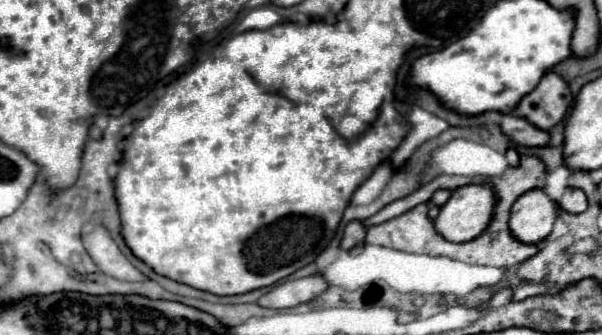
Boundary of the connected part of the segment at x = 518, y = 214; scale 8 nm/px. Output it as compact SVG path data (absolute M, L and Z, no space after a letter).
M533 188L513 204L509 228L525 244L537 244L549 236L555 218L557 202L541 188Z

